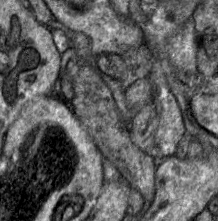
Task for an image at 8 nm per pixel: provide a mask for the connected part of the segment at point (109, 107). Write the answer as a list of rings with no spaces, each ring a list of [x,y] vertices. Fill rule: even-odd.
[[[69,63],[66,69],[65,75],[73,79],[75,87],[75,98],[72,102],[75,115],[97,143],[104,158],[114,163],[123,180],[131,188],[137,189],[146,203],[151,204],[156,193],[157,161],[150,153],[142,151],[132,142],[129,131],[131,118],[121,113],[110,87],[96,70],[95,64]]]

